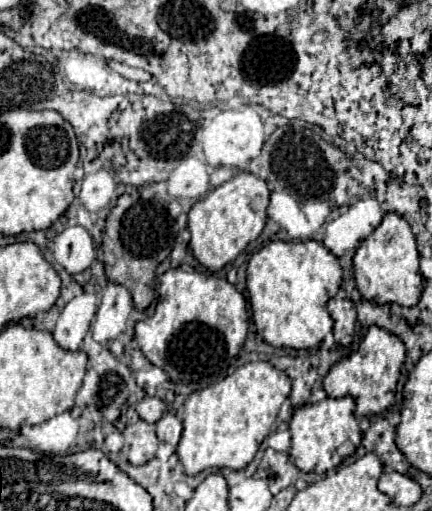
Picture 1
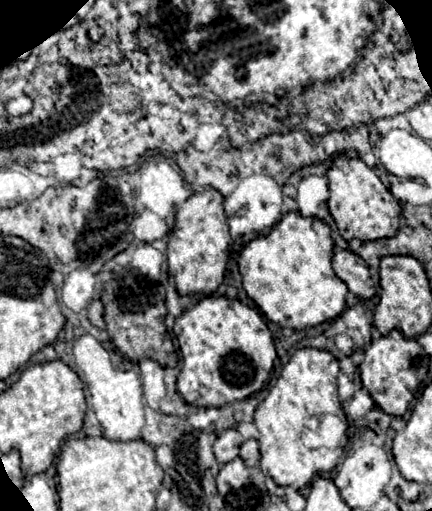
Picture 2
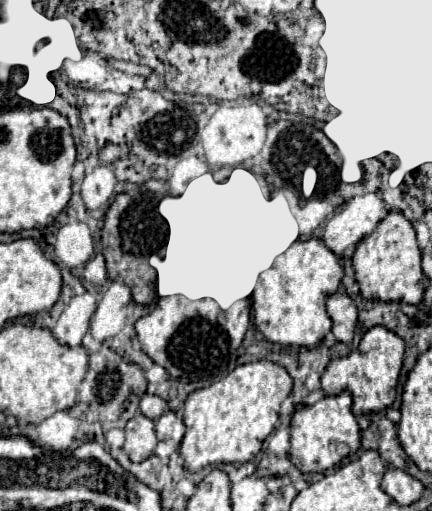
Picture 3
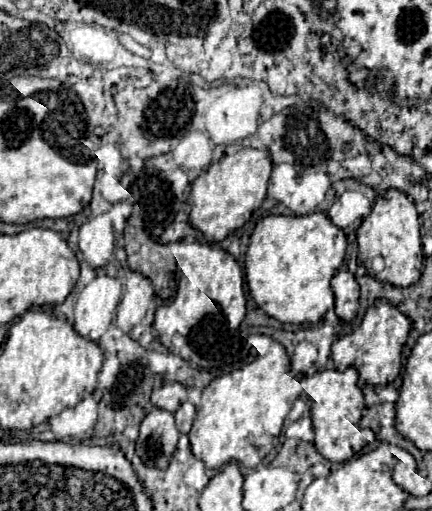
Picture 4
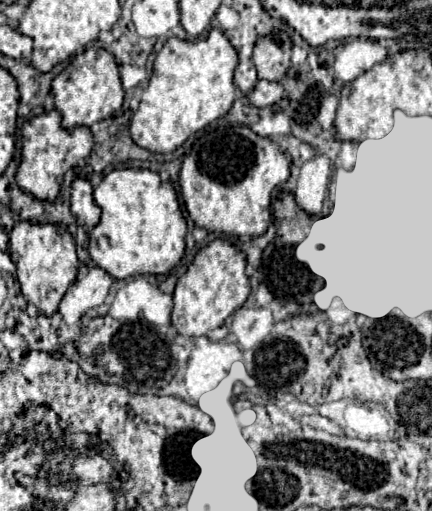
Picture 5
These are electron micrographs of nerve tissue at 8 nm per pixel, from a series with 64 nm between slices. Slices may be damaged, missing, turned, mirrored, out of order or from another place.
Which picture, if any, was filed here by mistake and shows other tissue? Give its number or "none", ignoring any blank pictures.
none

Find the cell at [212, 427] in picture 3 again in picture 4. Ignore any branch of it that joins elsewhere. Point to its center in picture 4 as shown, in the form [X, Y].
[258, 399]

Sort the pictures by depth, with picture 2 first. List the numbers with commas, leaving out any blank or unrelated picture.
2, 4, 5, 1, 3

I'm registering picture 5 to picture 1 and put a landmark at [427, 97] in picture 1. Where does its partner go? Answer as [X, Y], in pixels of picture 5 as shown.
[24, 436]

